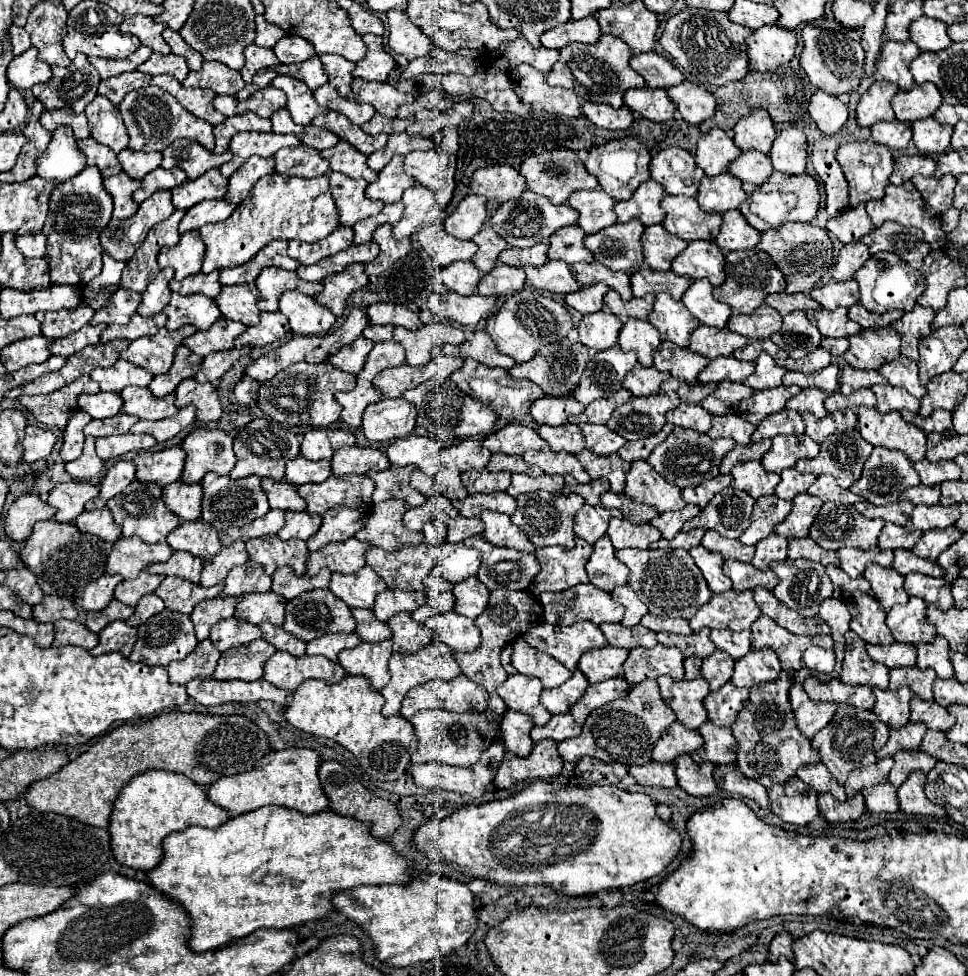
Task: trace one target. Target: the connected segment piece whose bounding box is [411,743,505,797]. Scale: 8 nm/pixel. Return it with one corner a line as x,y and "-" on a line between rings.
493,743
471,767
421,763
411,767
411,775
413,781
425,789
445,789
455,793
467,793
471,797
481,797
487,785
493,781
503,757
505,757
505,747
501,743

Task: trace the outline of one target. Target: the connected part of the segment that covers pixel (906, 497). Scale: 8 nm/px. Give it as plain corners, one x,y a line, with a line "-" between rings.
919,485
919,487
911,487
911,489
905,489
901,495
899,495
899,501
911,501
913,505
937,505
939,503
939,487
925,487
925,485

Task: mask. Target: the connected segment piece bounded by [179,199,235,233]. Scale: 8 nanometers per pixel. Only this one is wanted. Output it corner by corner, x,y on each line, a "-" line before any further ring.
213,199
213,201
201,201
195,207
191,207
183,221
179,223
179,233
201,229
207,223
219,223
225,221
235,211
235,205
225,199

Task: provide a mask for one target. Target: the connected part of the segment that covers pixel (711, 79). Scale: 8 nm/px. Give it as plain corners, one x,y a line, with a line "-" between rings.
687,7
667,21
659,43
685,73
693,75
705,87
719,87
731,81
741,81
747,75
749,63
745,39
749,35
751,29
731,23
727,13

